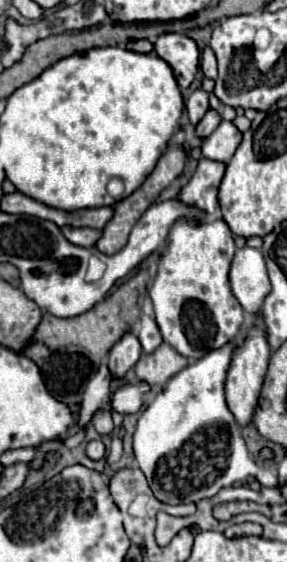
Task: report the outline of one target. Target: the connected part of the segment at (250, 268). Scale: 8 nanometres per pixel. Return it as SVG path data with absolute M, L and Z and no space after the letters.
M239 248L231 262L229 272L231 292L247 314L257 314L263 306L263 298L271 292L267 268L261 250Z

